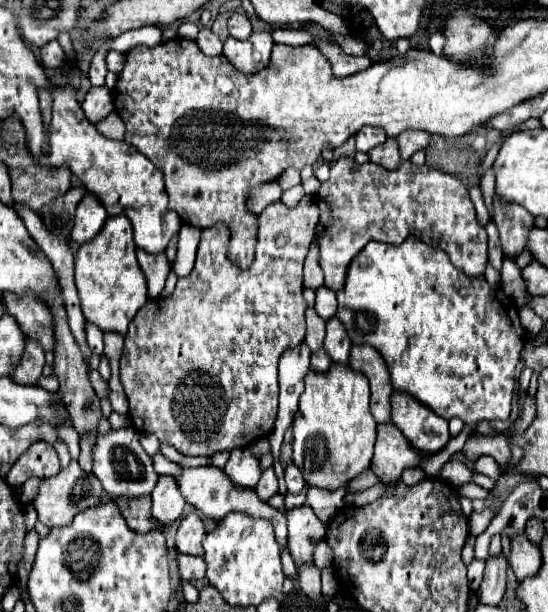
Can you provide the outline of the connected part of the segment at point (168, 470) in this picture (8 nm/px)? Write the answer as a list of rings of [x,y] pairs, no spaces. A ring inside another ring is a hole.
[[[161,453],[152,457],[154,469],[158,475],[176,475],[180,473],[182,467],[174,462],[171,462]]]

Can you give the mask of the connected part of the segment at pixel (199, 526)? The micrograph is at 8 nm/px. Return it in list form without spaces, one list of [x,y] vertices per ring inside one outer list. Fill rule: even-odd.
[[[188,514],[176,534],[176,550],[182,554],[202,556],[202,538],[206,536],[204,524],[198,514]]]

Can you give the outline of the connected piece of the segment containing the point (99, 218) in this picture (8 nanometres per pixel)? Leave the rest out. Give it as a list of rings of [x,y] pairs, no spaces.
[[[86,194],[76,208],[76,220],[74,220],[70,240],[76,246],[90,242],[90,238],[94,238],[98,234],[98,230],[104,226],[106,218],[108,218],[108,214],[106,214],[104,206],[92,194]]]

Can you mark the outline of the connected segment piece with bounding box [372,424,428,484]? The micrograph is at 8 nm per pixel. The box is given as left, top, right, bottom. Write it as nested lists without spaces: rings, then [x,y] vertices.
[[[378,424],[378,438],[376,438],[376,450],[374,450],[374,458],[372,458],[372,472],[386,484],[398,482],[402,472],[408,468],[420,468],[422,460],[428,454],[422,454],[418,450],[414,450],[410,446],[410,442],[406,440],[406,436],[394,426],[394,424]]]

